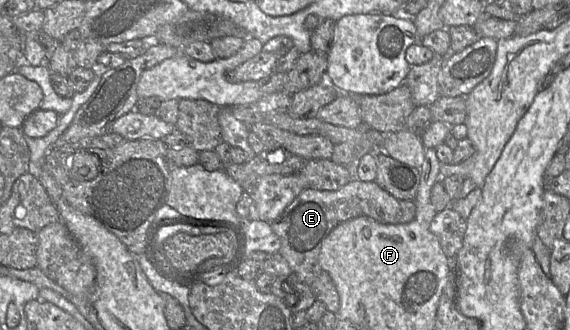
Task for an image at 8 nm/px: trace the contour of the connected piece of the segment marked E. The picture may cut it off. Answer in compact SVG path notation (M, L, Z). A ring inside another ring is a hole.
M358 178L352 179L349 183L336 191L316 190L313 188L304 189L272 222L271 228L279 237L281 247L279 253L287 261L293 275L307 285L321 301L329 312L337 314L340 308L340 297L330 275L321 268L319 264L319 253L324 239L340 223L360 216L368 216L382 224L406 224L414 220L416 206L413 200L400 200L382 189L376 182L364 182Z

